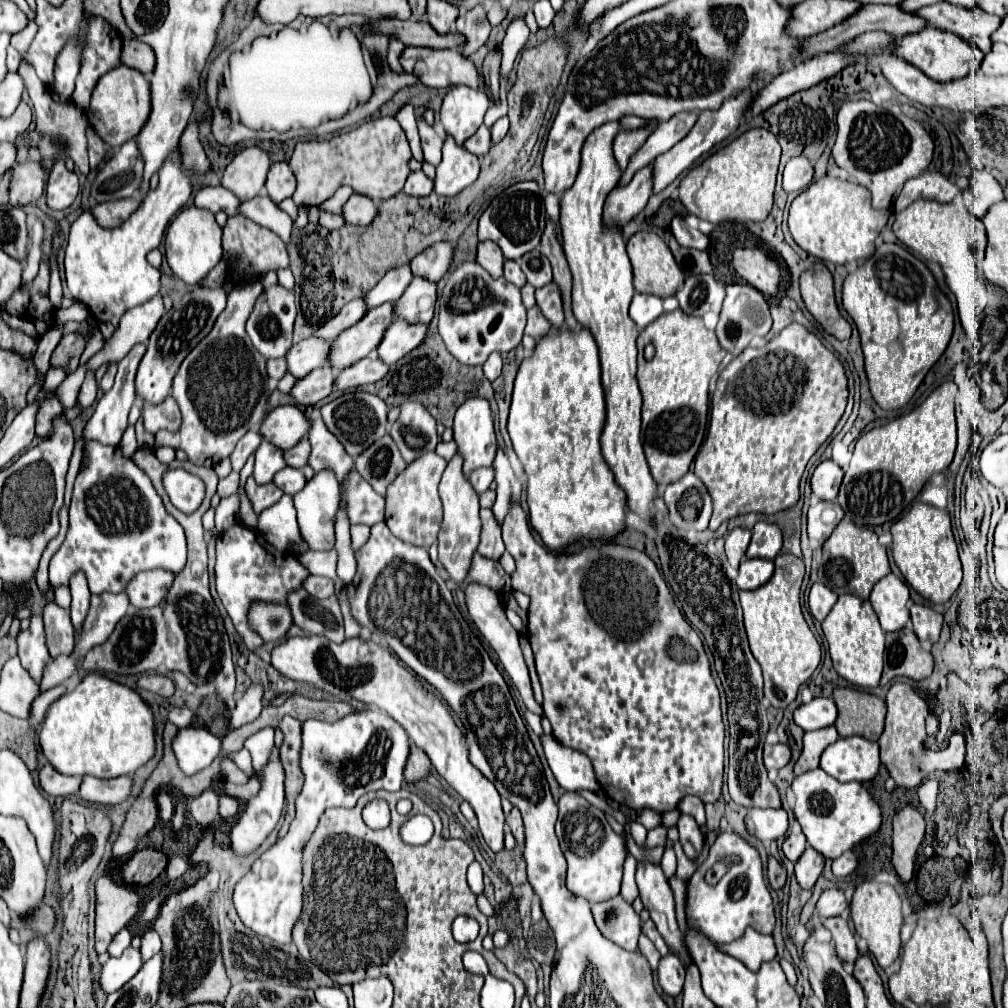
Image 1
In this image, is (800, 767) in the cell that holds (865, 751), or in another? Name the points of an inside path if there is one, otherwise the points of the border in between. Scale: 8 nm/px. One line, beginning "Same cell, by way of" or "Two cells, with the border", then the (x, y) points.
Two cells, with the border (820, 767), (820, 759), (823, 750), (826, 750), (831, 744), (833, 744), (833, 742), (836, 742), (840, 737)

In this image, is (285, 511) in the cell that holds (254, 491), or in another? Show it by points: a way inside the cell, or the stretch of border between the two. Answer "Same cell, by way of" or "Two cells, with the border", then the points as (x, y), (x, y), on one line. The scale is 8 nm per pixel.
Two cells, with the border (258, 515), (265, 508), (269, 508), (269, 506), (273, 506), (273, 504), (276, 504), (284, 496), (284, 494)

